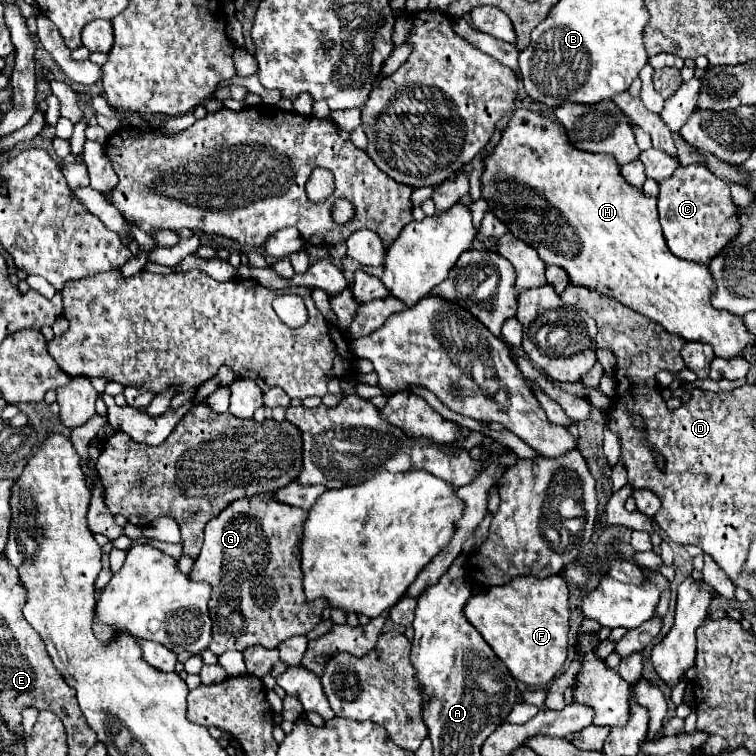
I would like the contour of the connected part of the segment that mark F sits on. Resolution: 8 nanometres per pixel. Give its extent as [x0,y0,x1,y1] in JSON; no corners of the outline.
[465,576,569,686]

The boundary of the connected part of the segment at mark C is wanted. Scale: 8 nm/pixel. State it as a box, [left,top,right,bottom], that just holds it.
[659,164,737,264]

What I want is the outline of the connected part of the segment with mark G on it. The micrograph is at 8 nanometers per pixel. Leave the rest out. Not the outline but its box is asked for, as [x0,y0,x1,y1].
[189,492,325,656]

